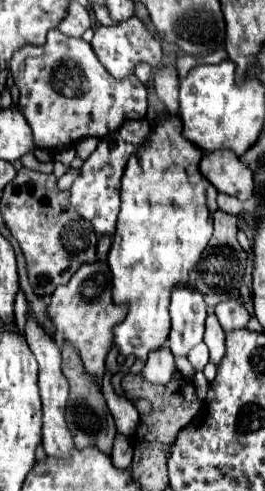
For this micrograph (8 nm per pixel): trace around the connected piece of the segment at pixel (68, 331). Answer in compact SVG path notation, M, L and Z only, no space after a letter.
M99 259L81 265L67 285L55 289L49 303L49 315L55 323L55 329L61 329L65 339L79 349L85 371L97 375L99 381L103 377L105 357L113 347L113 327L125 319L125 313L127 307L113 301L111 269L107 261L99 261Z

